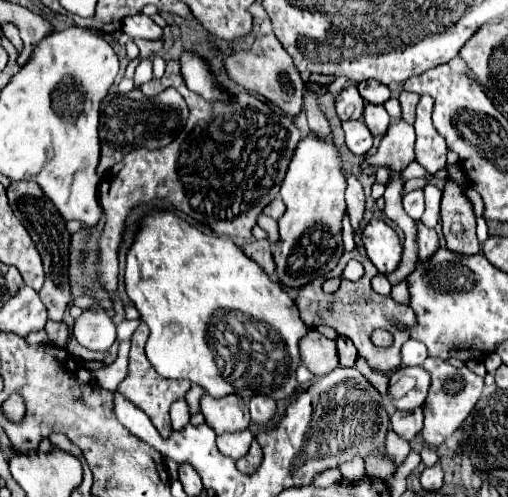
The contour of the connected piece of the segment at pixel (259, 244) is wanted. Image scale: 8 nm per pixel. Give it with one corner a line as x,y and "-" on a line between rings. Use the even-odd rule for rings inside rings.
266,239
248,243
242,247
242,251
246,257
256,261
268,275
272,275
276,271
276,263
272,263
272,245

